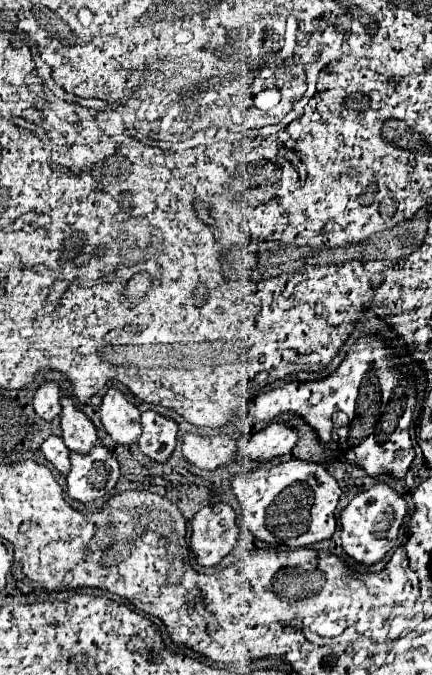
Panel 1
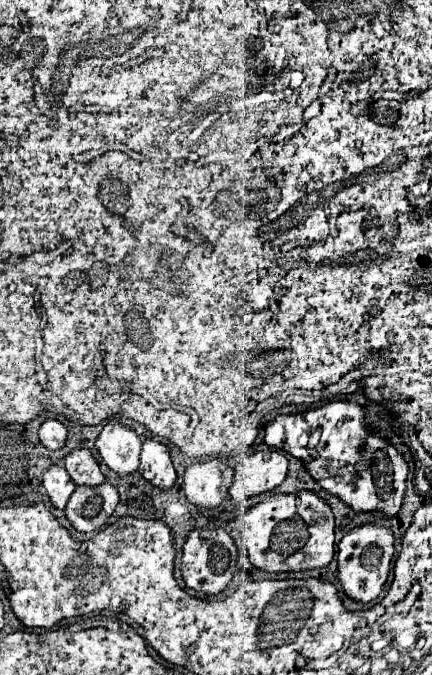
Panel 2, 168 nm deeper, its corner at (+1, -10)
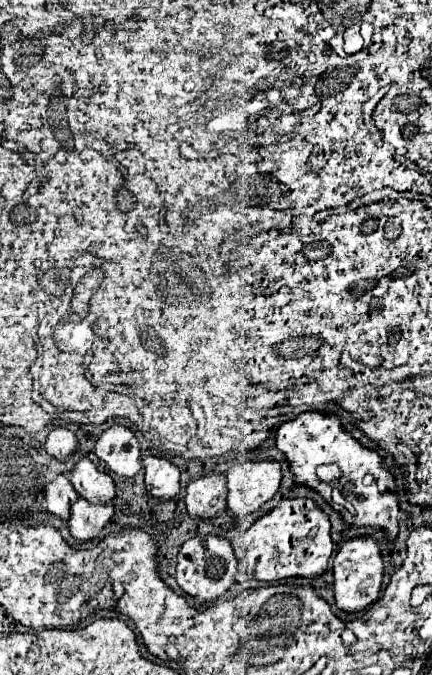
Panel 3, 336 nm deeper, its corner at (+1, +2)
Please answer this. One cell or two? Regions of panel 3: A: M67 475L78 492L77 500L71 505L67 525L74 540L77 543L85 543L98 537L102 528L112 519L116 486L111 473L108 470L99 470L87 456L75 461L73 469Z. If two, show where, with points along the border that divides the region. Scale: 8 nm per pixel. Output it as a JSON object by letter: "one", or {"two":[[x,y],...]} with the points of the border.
{"A":{"two":[[78,495],[82,495],[92,503],[102,503],[105,500],[113,499]]}}

